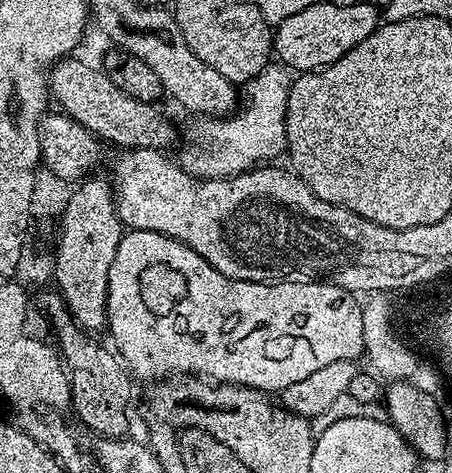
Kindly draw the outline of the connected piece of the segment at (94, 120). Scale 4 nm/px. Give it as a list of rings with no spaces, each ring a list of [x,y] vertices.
[[[69,56],[59,60],[49,71],[49,95],[60,104],[59,109],[68,117],[82,124],[103,143],[110,142],[122,150],[167,151],[175,138],[173,126],[157,112],[153,103],[130,97],[101,67],[96,67]]]

